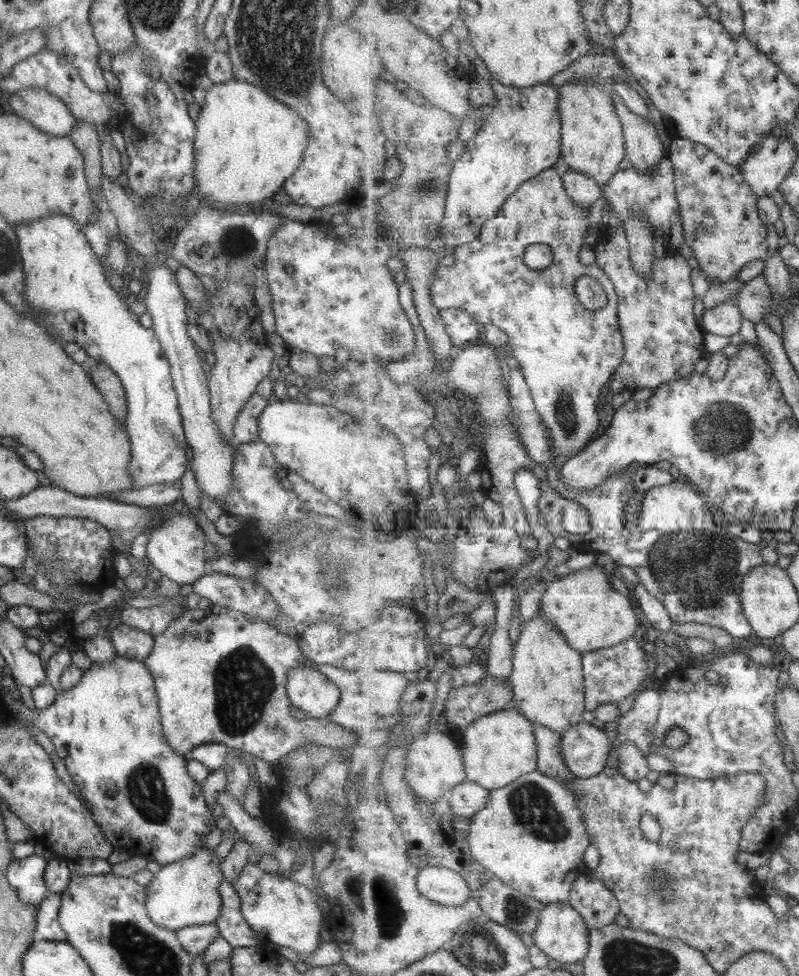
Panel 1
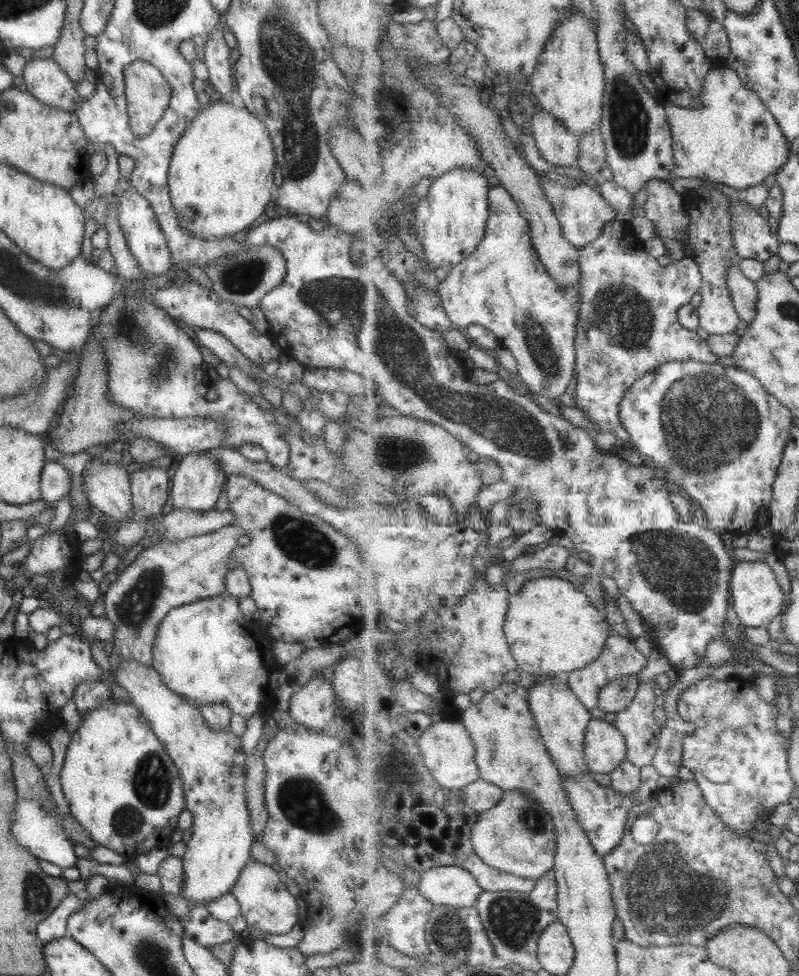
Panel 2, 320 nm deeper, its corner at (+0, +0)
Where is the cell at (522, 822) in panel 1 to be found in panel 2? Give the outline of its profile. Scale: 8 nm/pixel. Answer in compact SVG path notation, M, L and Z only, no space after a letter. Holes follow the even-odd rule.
M504 791L503 798L497 806L478 815L471 838L474 851L487 864L502 871L537 880L555 866L558 833L554 818L549 810L543 808L526 791Z

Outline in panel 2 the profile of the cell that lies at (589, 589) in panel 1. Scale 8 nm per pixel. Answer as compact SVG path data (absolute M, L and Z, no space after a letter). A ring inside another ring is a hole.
M537 578L526 582L514 595L510 595L510 609L506 620L506 639L517 659L518 668L534 675L563 674L581 670L600 657L612 631L603 611L597 610L589 596L580 588L561 578Z

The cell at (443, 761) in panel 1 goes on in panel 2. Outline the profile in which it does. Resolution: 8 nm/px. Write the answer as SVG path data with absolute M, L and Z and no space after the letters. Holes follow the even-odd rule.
M460 718L433 723L419 738L418 743L427 768L442 787L465 789L472 782L482 778L476 761L476 748L472 736Z

